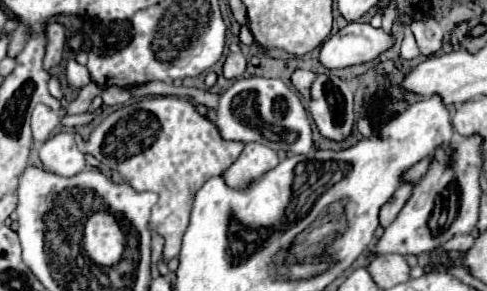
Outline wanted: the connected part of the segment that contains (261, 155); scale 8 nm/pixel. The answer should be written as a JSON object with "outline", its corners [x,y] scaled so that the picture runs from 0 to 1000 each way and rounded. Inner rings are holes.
{"outline":[[[507,491],[474,574],[458,588],[458,615],[478,649],[503,649],[515,636],[515,622],[528,622],[569,567],[573,540],[561,512],[536,491]]]}

